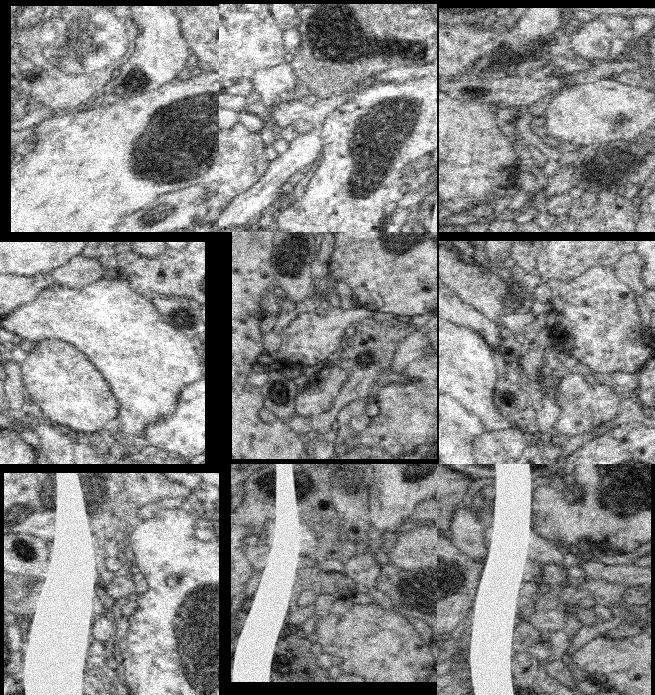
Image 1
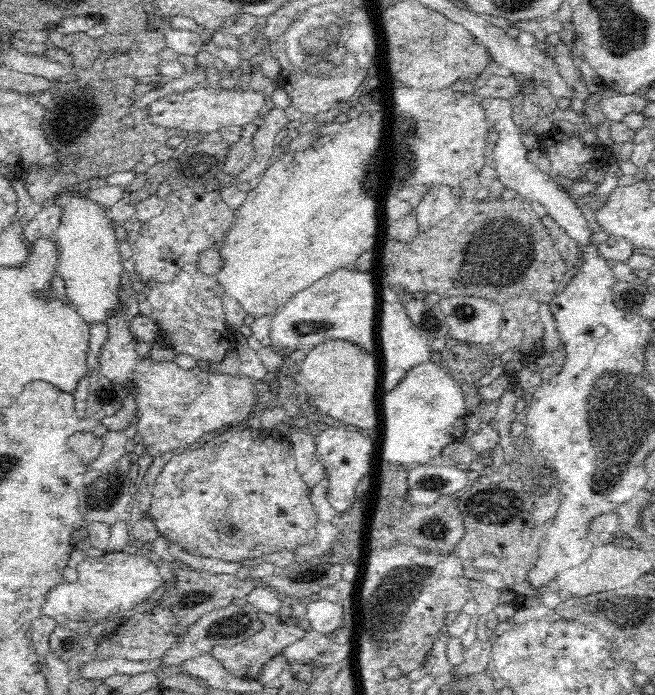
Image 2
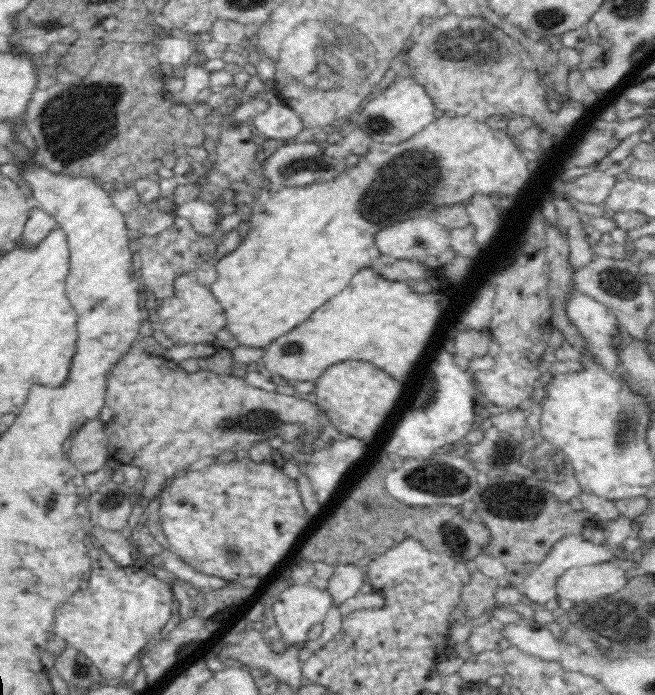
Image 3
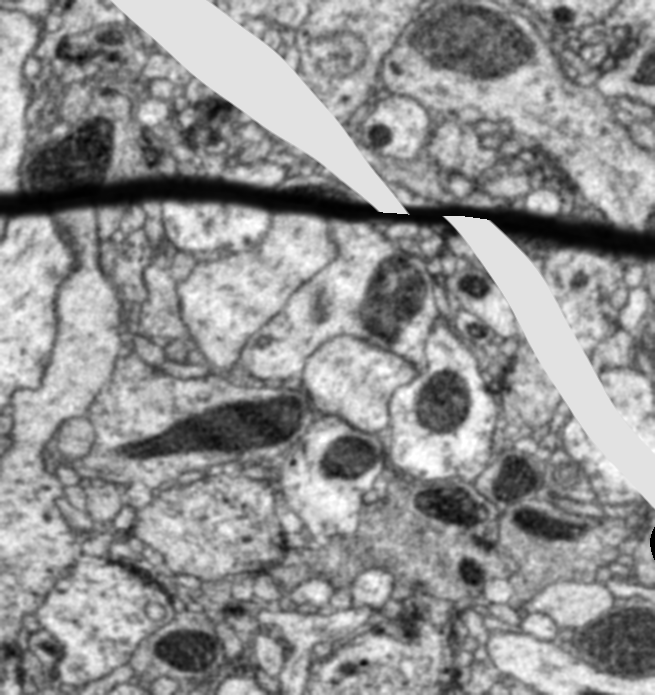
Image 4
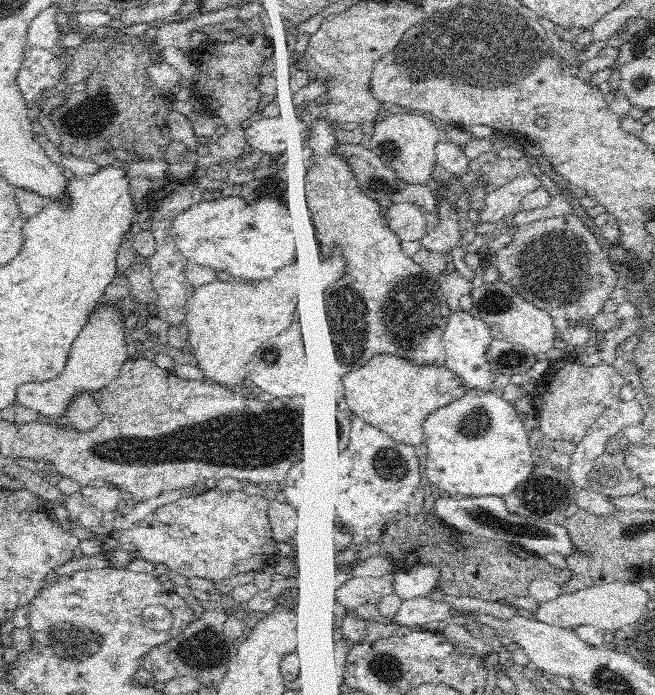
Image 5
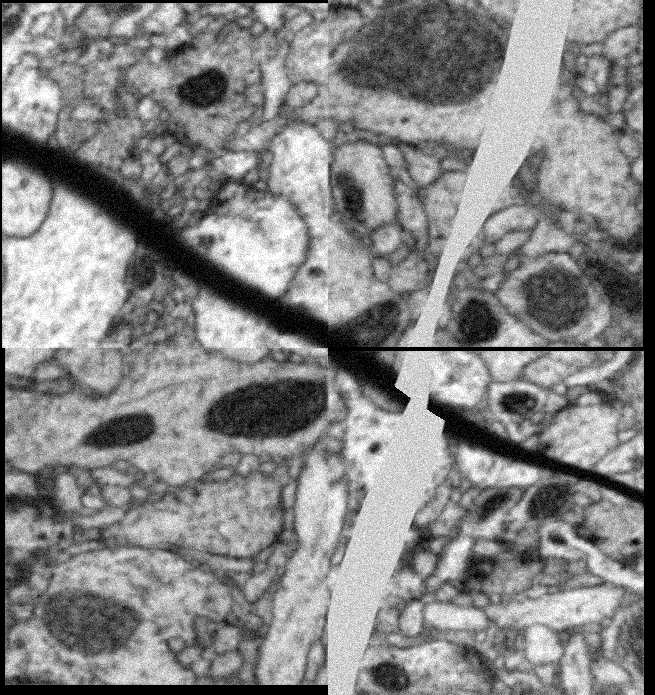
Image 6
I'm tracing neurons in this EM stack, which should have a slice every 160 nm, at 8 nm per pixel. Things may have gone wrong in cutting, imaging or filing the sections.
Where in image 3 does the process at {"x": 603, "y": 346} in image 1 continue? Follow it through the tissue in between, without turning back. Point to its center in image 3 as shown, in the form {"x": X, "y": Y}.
{"x": 192, "y": 316}

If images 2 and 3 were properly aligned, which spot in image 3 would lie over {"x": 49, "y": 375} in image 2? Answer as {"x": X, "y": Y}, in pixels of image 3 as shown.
{"x": 45, "y": 380}

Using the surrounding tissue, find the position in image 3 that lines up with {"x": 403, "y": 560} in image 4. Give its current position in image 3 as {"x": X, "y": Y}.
{"x": 397, "y": 542}

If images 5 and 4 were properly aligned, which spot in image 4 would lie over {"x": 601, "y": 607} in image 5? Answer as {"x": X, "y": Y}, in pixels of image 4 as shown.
{"x": 564, "y": 615}

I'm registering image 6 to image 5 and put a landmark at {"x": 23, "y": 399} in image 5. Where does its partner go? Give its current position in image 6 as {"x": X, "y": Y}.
{"x": 41, "y": 371}

